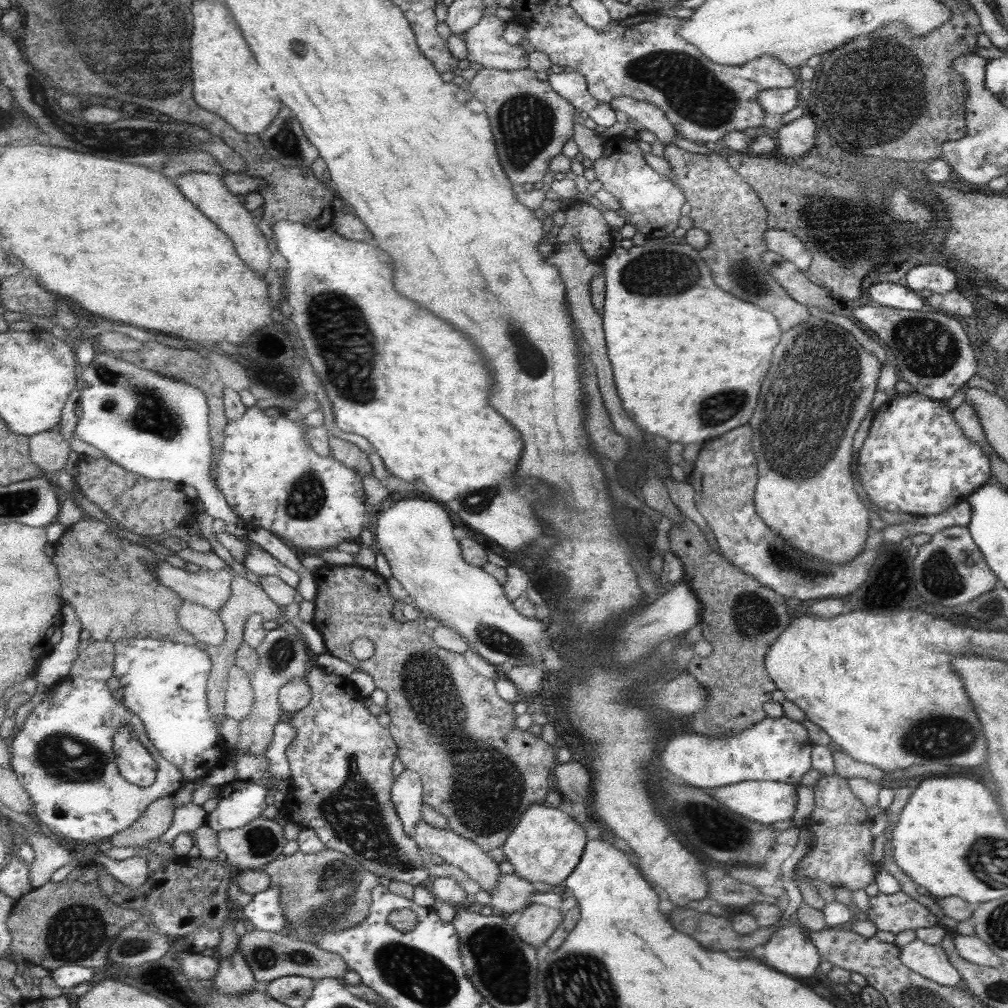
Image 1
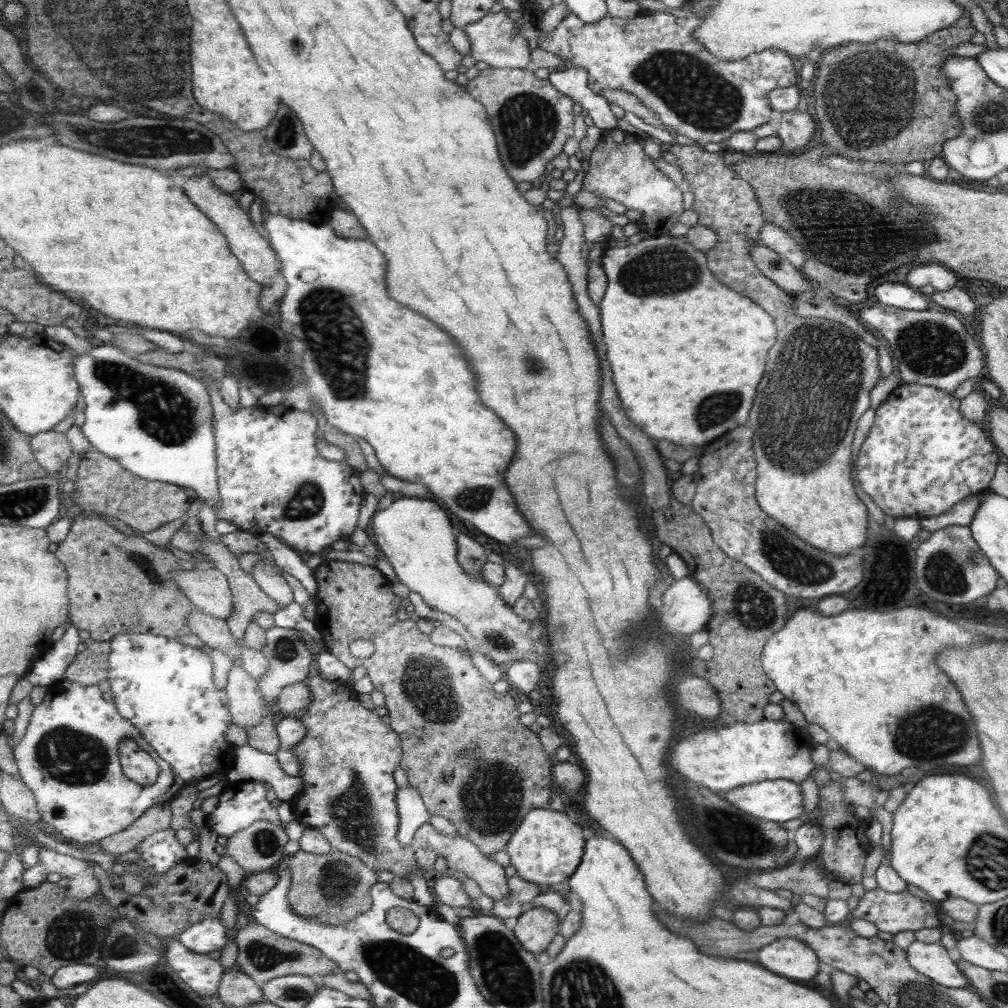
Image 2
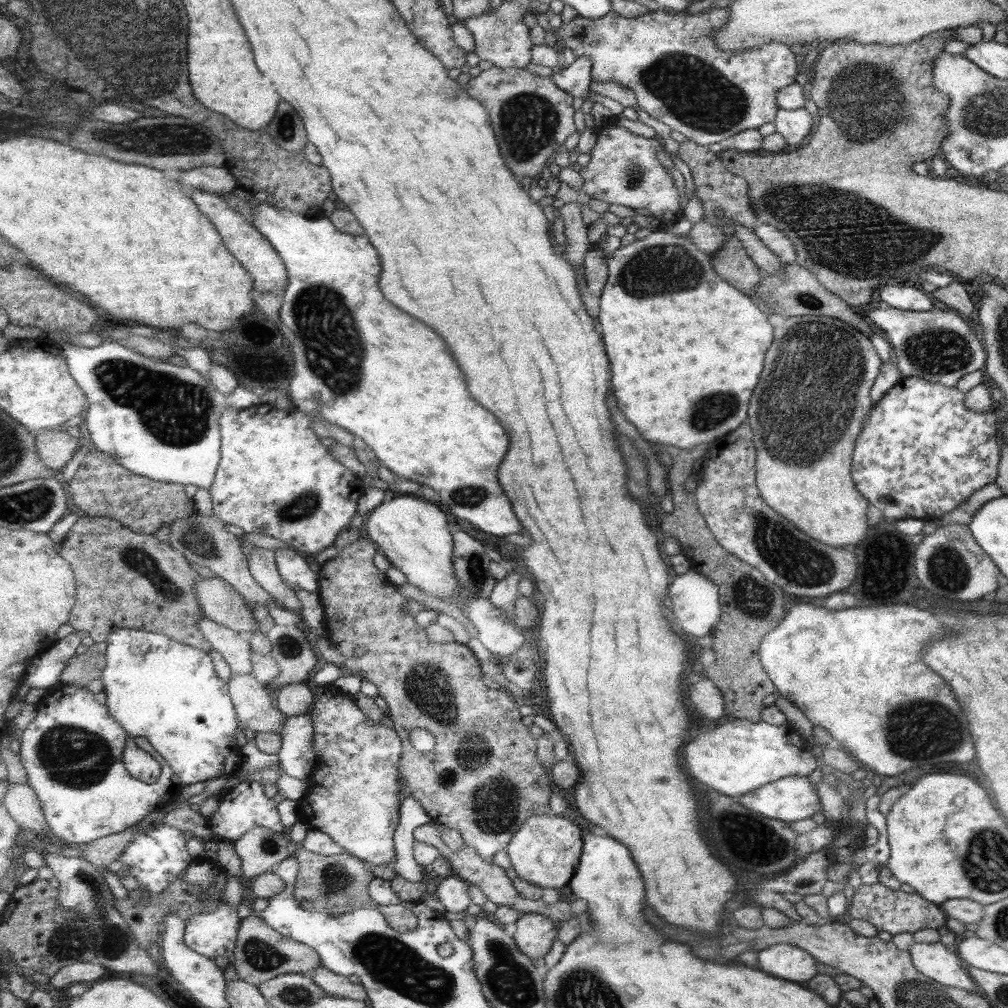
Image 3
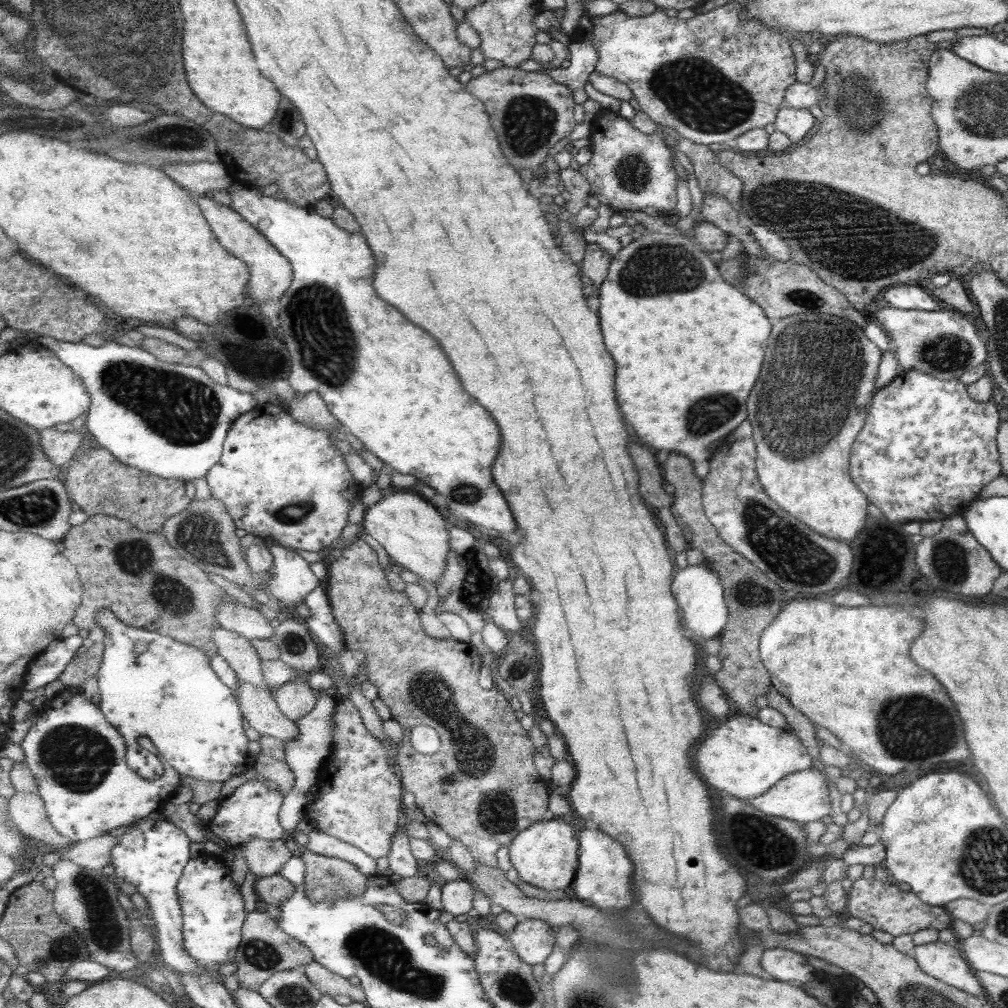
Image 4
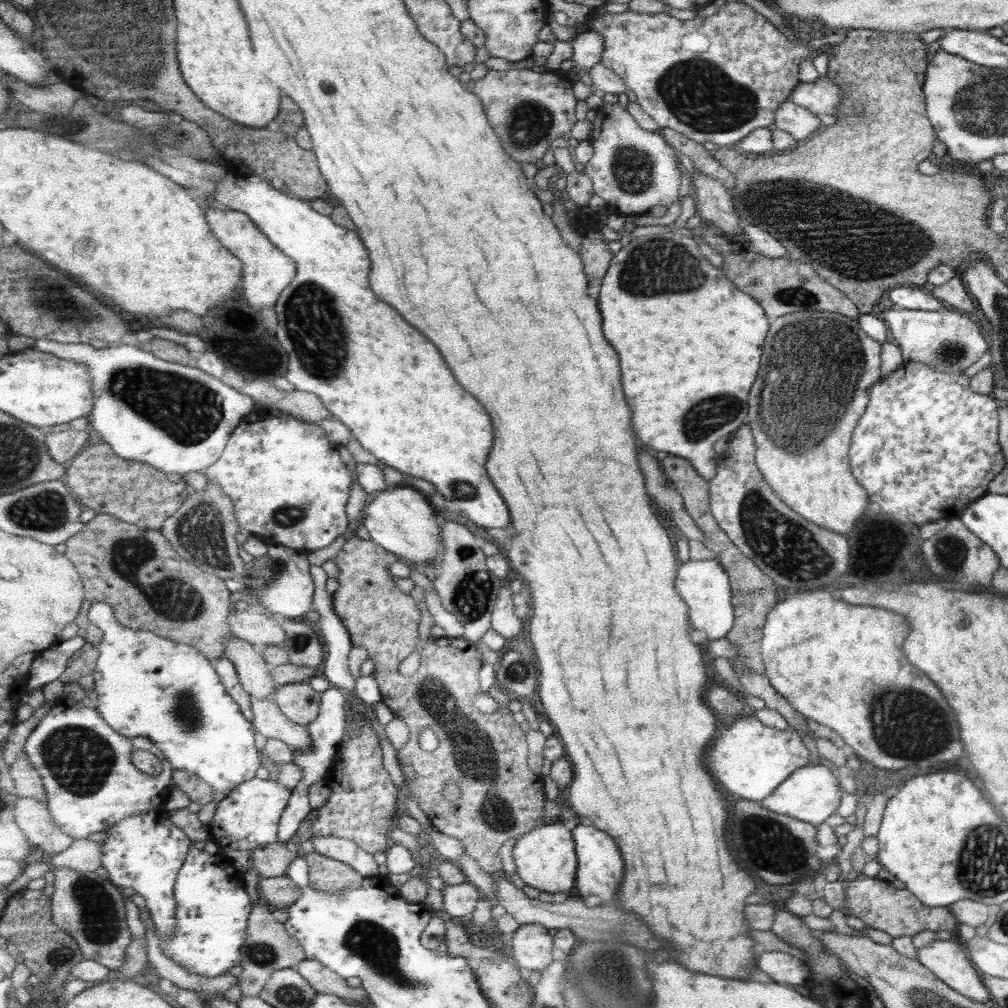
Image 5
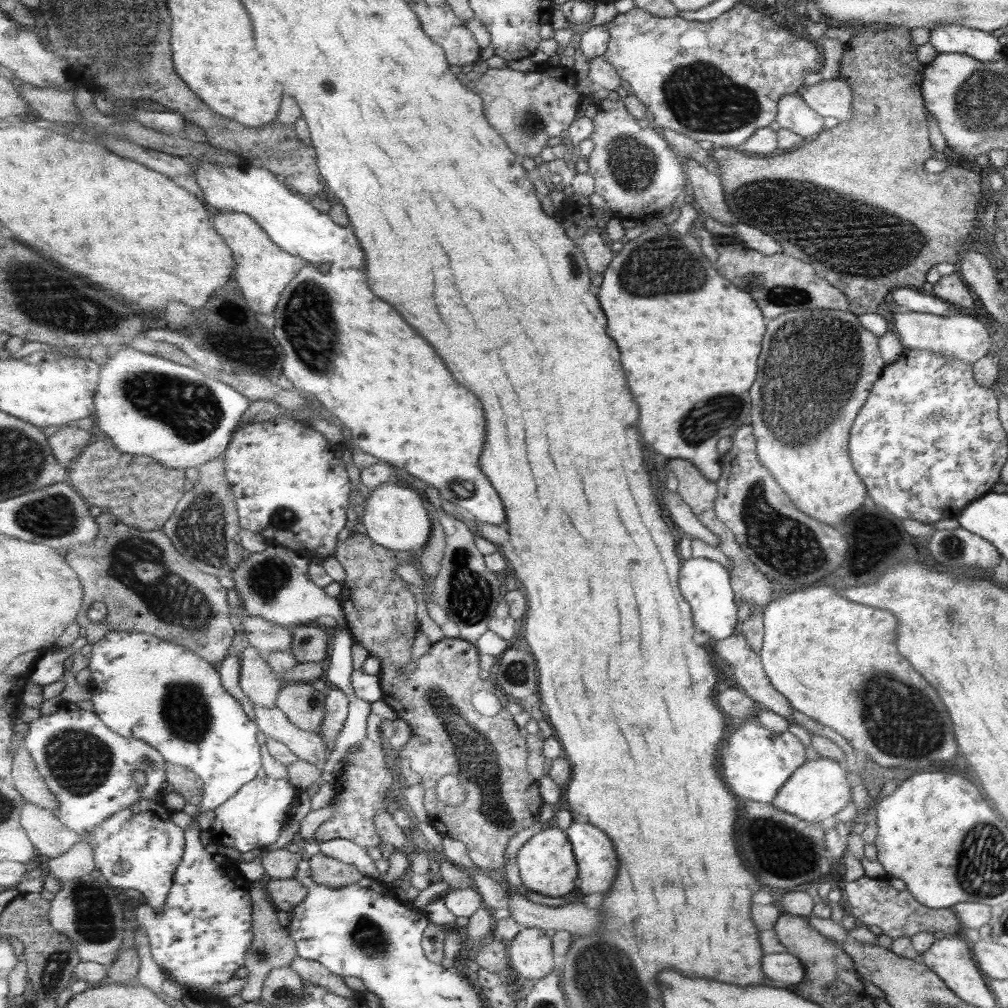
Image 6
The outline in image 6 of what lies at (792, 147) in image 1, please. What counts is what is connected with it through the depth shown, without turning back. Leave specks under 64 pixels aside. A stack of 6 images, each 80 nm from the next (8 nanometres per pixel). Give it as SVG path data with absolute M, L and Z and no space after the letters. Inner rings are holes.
M797 93L782 96L777 106L779 129L789 130L803 138L812 138L823 130L823 117L809 109Z

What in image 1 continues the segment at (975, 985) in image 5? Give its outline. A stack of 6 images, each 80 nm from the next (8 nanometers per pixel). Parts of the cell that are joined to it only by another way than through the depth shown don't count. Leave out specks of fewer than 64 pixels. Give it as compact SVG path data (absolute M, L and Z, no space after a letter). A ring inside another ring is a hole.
M912 940L899 949L899 962L909 970L936 982L941 986L962 987L959 973L948 961L940 945Z

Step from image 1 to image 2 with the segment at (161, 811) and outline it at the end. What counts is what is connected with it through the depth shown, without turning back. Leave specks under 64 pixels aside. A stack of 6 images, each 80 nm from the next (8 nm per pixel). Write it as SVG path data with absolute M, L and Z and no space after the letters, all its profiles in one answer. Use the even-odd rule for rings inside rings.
M170 803L150 806L128 829L113 834L99 842L102 851L115 855L127 854L135 850L147 837L172 828L172 805Z

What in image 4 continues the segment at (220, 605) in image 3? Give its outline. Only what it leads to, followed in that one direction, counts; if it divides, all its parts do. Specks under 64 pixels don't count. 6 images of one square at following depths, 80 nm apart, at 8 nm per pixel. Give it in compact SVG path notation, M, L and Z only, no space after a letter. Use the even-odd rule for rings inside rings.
M229 597L220 609L218 616L221 627L237 632L249 640L271 639L277 634L277 628L273 628L272 622L269 622L259 610L248 608L235 598Z

